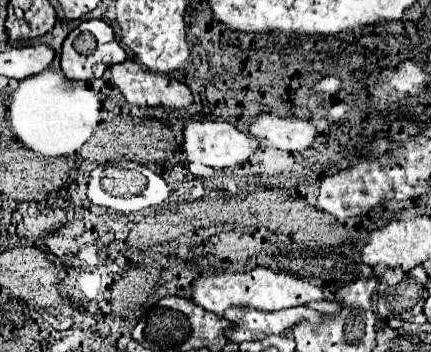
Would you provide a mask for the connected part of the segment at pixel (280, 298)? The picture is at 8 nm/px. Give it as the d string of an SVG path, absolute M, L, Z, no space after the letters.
M261 265L245 273L225 273L223 271L215 275L203 275L191 283L191 301L207 311L213 311L215 315L223 315L225 309L231 305L249 305L261 311L279 311L279 309L297 307L297 305L305 305L311 301L319 301L319 299L325 299L323 291L311 285L309 281L297 279L289 273L277 273Z

